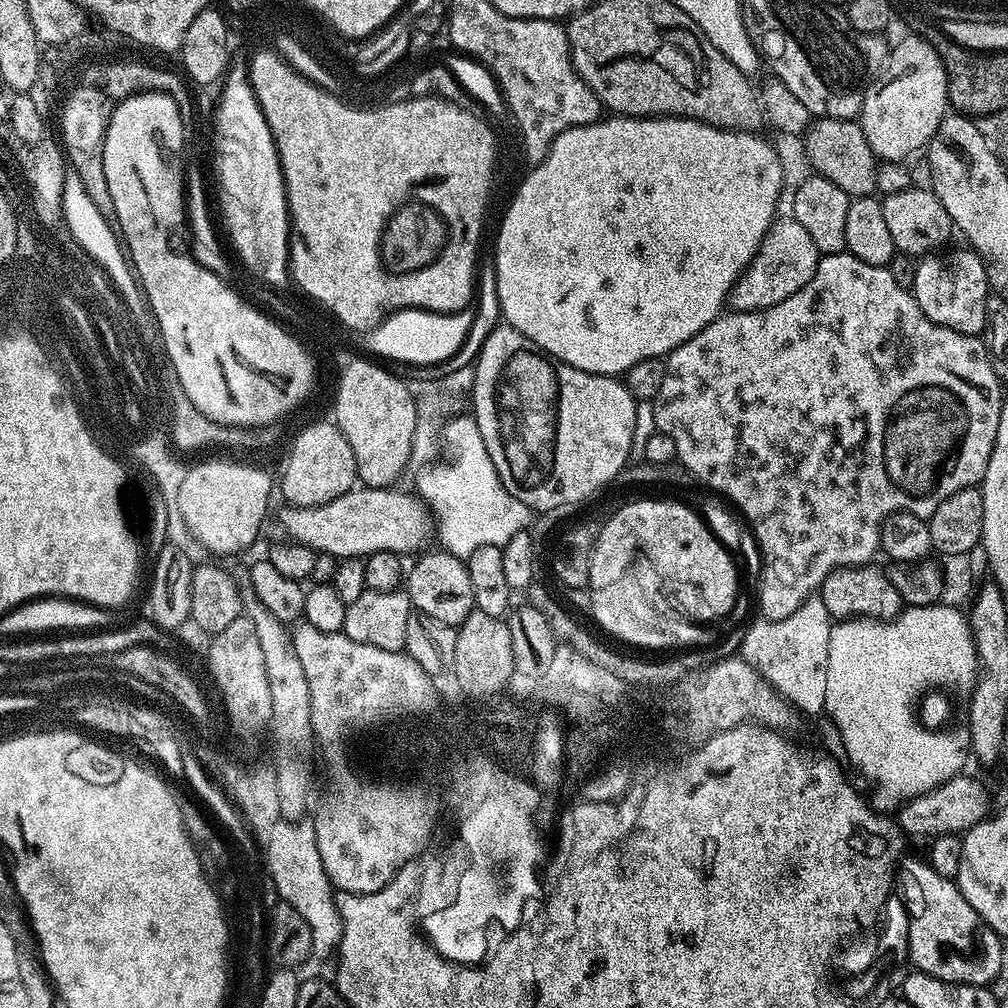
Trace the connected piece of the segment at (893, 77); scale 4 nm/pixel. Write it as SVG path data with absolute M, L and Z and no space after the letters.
M916 35L909 40L897 42L896 49L889 54L888 61L880 72L880 77L865 90L864 101L860 104L858 123L877 161L904 162L907 161L907 156L914 155L919 148L921 150L928 148L949 112L948 83L942 62L936 51L923 38Z

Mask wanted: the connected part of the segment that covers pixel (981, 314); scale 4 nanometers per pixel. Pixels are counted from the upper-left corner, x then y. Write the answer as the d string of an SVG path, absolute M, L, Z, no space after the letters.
M924 254L915 265L916 277L912 290L926 318L942 328L960 332L963 336L979 337L984 330L990 289L984 270L971 270L966 278L956 279L942 272L942 264L934 254Z

